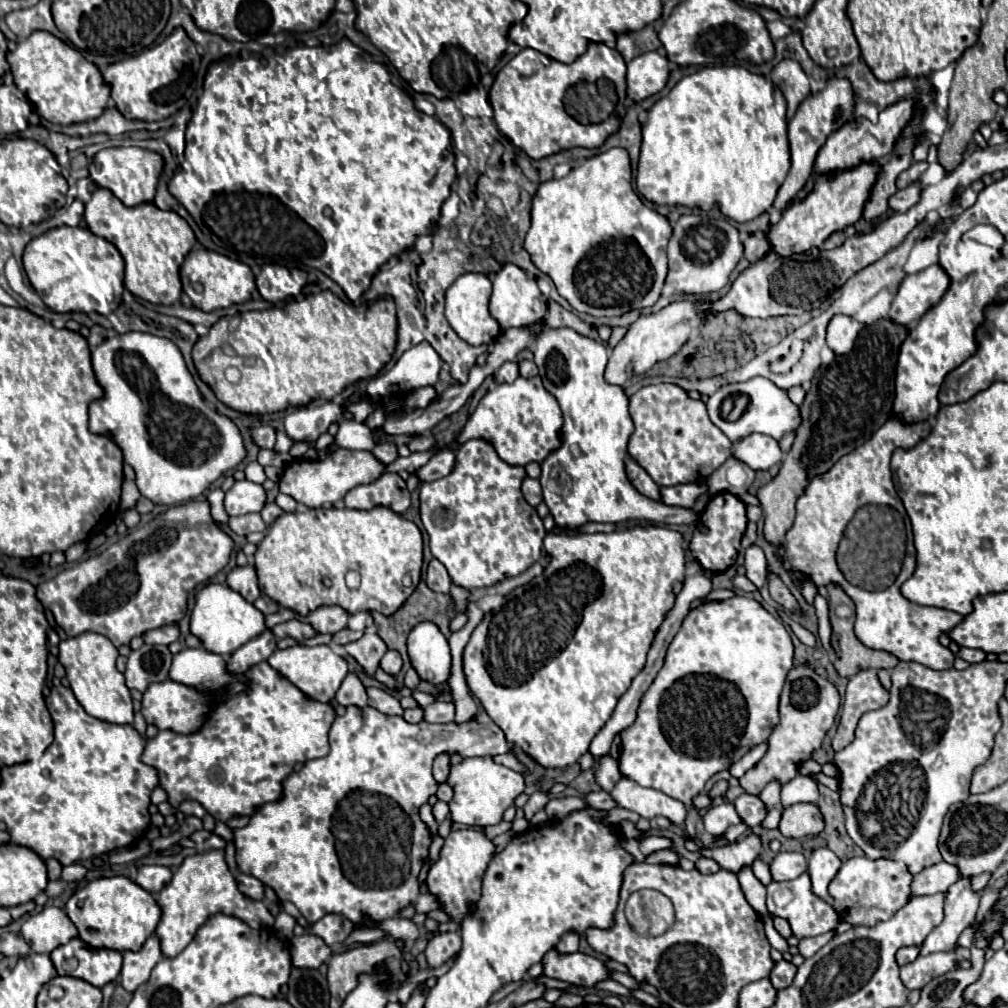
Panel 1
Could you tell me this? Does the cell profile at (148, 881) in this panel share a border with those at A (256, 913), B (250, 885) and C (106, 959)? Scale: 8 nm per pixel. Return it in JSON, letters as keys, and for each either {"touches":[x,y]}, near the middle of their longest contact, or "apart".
{"A":{"touches":[167,883]},"B":"apart","C":"apart"}

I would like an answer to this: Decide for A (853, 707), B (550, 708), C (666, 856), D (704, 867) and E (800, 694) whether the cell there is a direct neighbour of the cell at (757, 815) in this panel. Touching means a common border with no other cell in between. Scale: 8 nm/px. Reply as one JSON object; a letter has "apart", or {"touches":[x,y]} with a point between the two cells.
{"A":"apart","B":"apart","C":"apart","D":"apart","E":{"touches":[751,793]}}

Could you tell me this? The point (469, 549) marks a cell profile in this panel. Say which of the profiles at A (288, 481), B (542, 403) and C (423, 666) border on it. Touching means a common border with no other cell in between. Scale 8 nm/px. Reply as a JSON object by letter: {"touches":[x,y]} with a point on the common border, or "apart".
{"A":"apart","B":{"touches":[495,450]},"C":"apart"}

